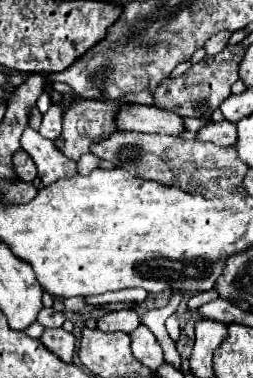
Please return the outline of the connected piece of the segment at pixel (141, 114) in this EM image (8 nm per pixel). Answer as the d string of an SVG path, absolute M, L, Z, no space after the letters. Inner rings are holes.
M125 103L117 113L117 129L141 131L141 133L165 133L179 135L183 131L183 119L171 111L157 109L153 105Z

